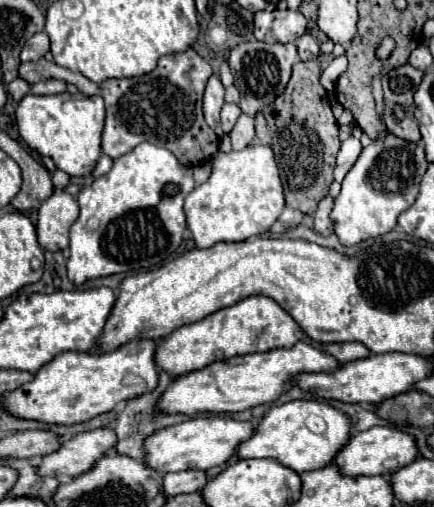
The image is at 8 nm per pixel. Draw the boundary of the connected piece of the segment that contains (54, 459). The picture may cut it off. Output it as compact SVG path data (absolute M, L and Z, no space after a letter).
M101 427L85 433L77 433L75 437L61 443L55 453L43 457L37 467L37 475L41 477L77 477L93 467L93 463L115 445L113 429Z

